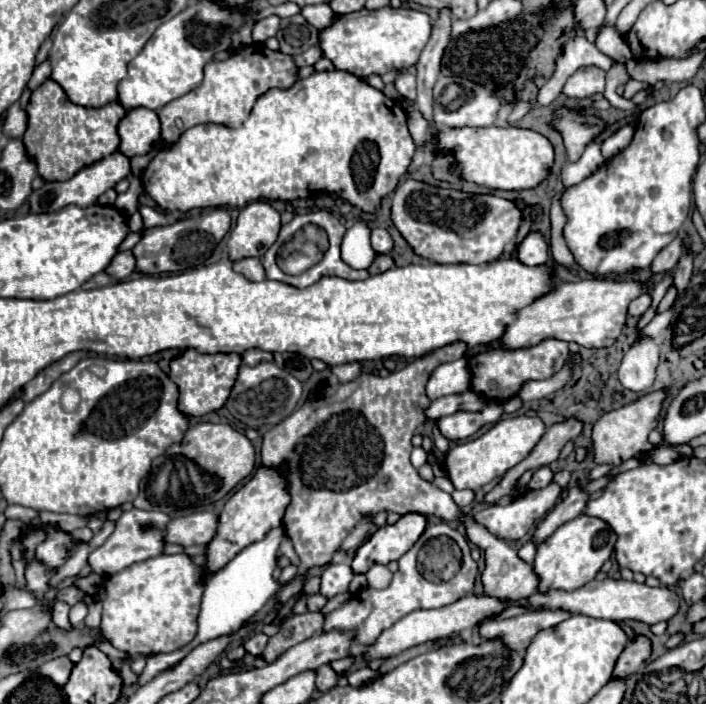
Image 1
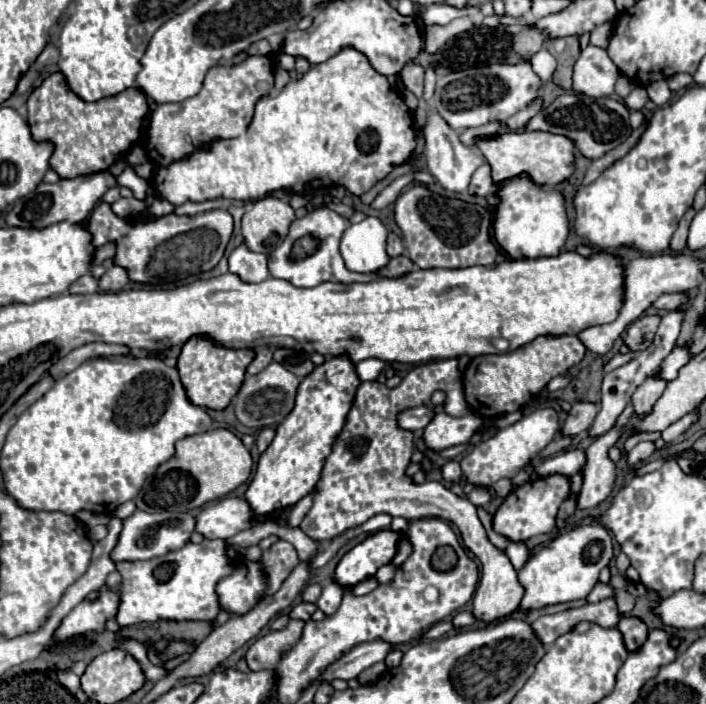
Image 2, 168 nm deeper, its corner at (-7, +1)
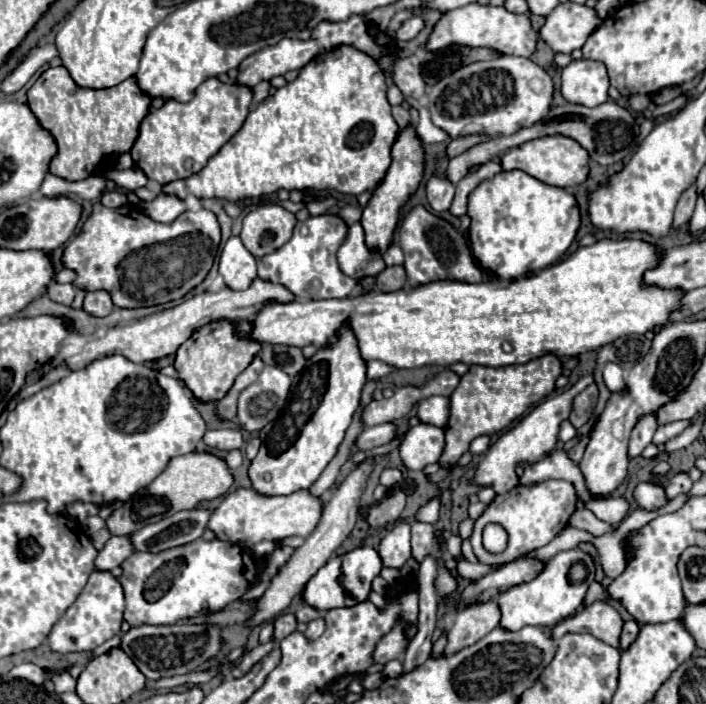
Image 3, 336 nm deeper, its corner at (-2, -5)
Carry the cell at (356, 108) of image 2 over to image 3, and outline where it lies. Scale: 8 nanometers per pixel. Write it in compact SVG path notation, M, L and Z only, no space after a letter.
M335 47L333 51L321 55L321 59L313 59L313 63L305 65L295 81L275 89L265 101L261 101L247 115L247 121L237 135L233 135L199 173L163 185L163 193L179 199L185 199L191 193L199 199L217 197L233 203L269 195L279 189L335 189L345 195L361 195L385 177L393 161L391 149L397 141L399 125L391 115L391 105L385 93L385 75L381 67L369 59L369 55L357 51L355 47Z

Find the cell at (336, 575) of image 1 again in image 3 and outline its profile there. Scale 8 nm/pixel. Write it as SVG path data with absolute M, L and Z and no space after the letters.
M317 617L317 619L309 621L307 631L305 631L305 637L307 639L317 639L319 635L323 635L323 631L325 631L325 619L323 617Z

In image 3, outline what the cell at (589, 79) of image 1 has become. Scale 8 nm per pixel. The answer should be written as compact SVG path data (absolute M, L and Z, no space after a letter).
M575 59L561 71L561 93L569 103L595 107L609 99L609 77L601 61Z

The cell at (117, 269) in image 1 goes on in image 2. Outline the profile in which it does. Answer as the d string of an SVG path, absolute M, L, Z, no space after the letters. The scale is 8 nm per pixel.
M112 265L112 267L100 277L98 287L100 287L100 291L114 291L114 293L116 293L116 291L124 289L126 283L128 283L126 271L124 271L122 267L118 267L118 265Z

